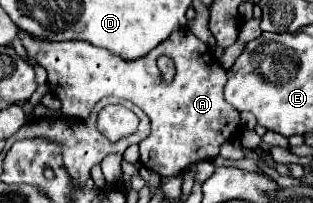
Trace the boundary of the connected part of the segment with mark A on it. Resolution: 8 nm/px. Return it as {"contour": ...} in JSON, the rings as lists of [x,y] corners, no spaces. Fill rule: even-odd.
{"contour":[[[187,28],[175,30],[165,42],[145,58],[123,62],[119,56],[89,42],[41,42],[19,32],[27,54],[49,74],[47,86],[61,102],[61,114],[87,118],[89,110],[103,96],[117,96],[139,106],[151,120],[151,134],[139,142],[141,164],[161,176],[177,176],[201,160],[215,160],[223,142],[239,134],[241,112],[223,98],[227,72],[219,62],[205,62],[209,48]],[[41,52],[41,58],[37,54]],[[169,56],[175,62],[173,82],[165,82],[157,68],[157,58]]]}

